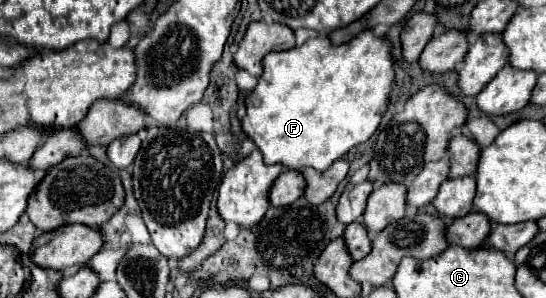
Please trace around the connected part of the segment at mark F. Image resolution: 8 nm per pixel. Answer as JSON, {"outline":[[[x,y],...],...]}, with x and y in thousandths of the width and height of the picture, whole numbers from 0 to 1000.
{"outline":[[[667,101],[623,154],[612,154],[597,114],[564,128],[553,154],[520,174],[495,174],[484,195],[484,248],[473,262],[473,289],[451,322],[443,436],[476,497],[487,550],[516,550],[527,570],[568,557],[593,577],[612,537],[626,530],[641,497],[670,477],[692,436],[700,389],[711,369],[718,289],[718,148],[707,128],[689,121],[681,101]]]}

